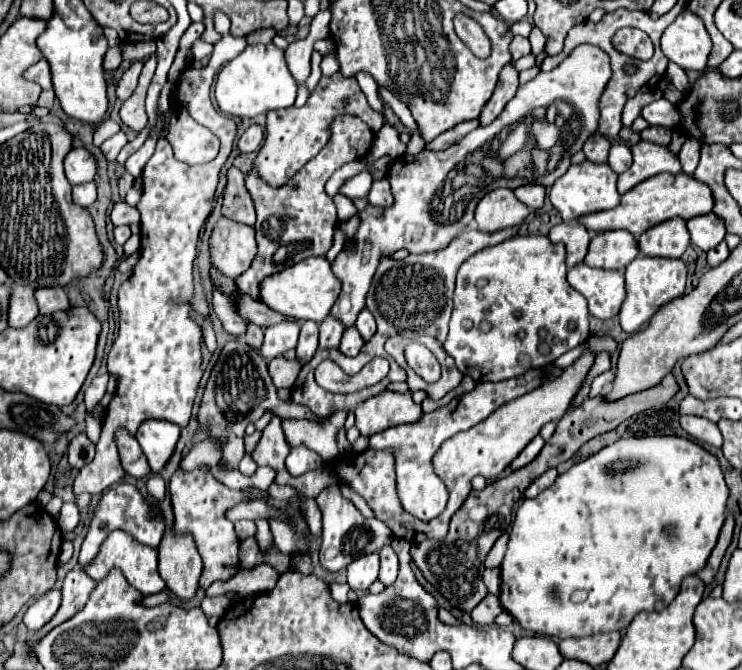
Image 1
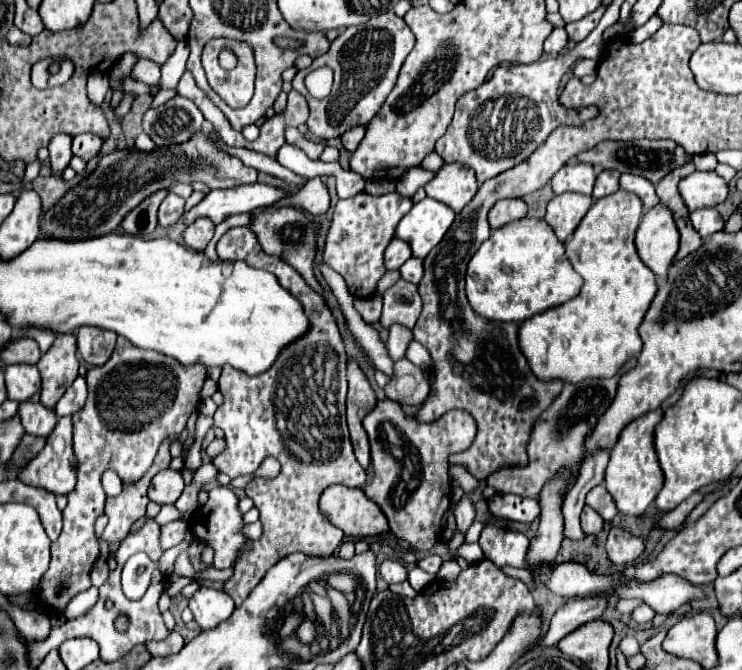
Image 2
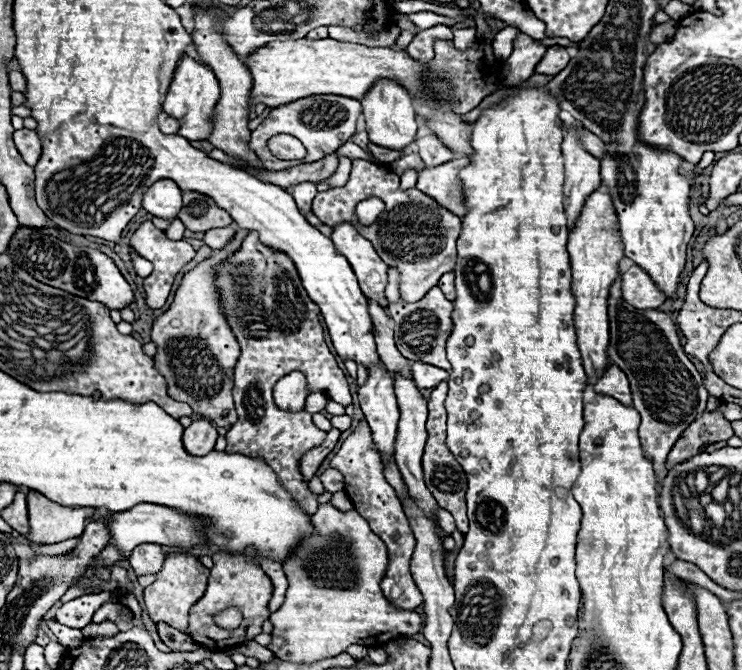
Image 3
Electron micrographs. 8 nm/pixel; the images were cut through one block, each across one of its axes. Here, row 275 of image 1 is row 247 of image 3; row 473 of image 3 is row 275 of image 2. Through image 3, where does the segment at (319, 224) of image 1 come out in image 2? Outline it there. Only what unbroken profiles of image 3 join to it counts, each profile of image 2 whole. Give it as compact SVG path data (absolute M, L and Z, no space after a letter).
M250 226L230 228L218 240L216 250L218 250L220 260L244 260L252 268L262 268L262 270L272 272L278 278L280 286L290 290L294 294L294 298L300 300L300 304L304 306L304 312L310 320L308 332L304 336L300 336L298 340L294 340L292 344L288 344L286 348L282 348L276 362L270 366L270 370L266 370L258 376L250 376L250 374L240 372L240 370L226 364L226 366L222 366L222 376L218 380L218 388L224 396L224 404L214 414L214 426L224 430L226 450L212 460L214 466L218 466L218 470L229 477L236 478L238 474L252 474L252 470L258 470L260 460L264 460L268 456L274 456L282 464L278 478L262 480L262 492L246 492L246 496L252 498L254 506L260 510L260 522L264 526L264 532L262 532L260 540L252 540L246 544L246 552L242 552L242 560L238 560L238 564L234 564L234 576L230 580L226 580L226 584L224 584L224 592L228 592L232 596L232 600L236 602L236 606L240 606L248 598L248 594L258 586L258 582L264 578L264 574L284 556L288 556L292 552L326 556L326 554L332 554L342 544L344 532L340 528L332 526L324 518L324 514L318 506L318 498L320 498L322 490L328 488L330 484L344 484L350 488L364 486L366 472L358 464L354 450L352 450L352 444L350 444L350 438L348 438L346 406L344 406L348 356L344 350L344 342L342 342L336 318L332 316L326 302L302 280L302 276L290 264L286 264L284 260L280 260L276 256L268 256L262 250L262 246L260 246L260 242Z

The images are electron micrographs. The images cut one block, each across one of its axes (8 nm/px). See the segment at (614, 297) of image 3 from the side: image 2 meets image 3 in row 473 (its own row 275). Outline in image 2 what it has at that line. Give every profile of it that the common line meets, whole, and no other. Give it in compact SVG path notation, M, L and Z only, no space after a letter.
M664 204L646 210L636 230L636 250L640 260L658 278L668 276L668 268L678 252L678 240L678 228Z

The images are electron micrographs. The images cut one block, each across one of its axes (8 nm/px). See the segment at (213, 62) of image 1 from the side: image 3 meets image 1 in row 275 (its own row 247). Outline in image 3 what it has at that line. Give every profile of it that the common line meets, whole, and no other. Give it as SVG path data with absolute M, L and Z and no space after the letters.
M142 222L140 228L132 234L130 246L134 252L138 252L142 258L150 260L154 264L154 270L148 278L144 278L144 290L146 290L146 304L150 308L162 308L170 296L170 288L174 282L174 276L180 272L180 268L190 262L196 254L196 250L186 240L170 240L162 230L158 230L152 222Z

